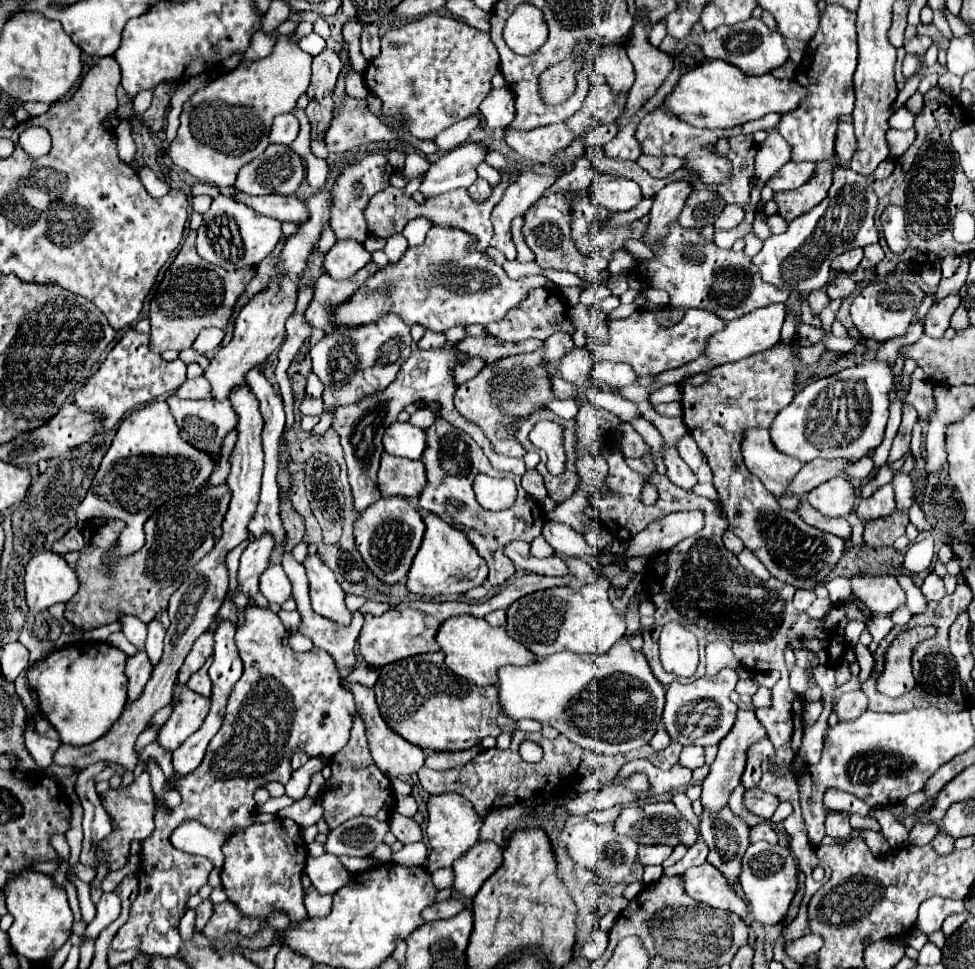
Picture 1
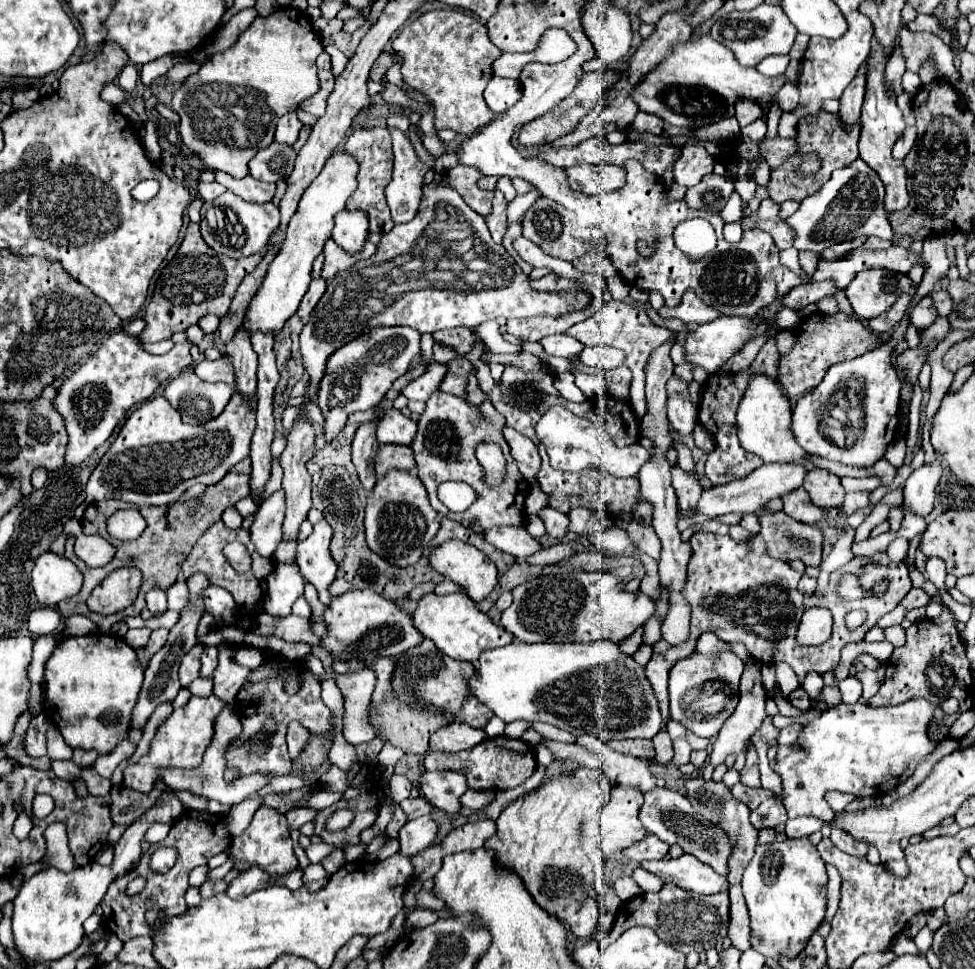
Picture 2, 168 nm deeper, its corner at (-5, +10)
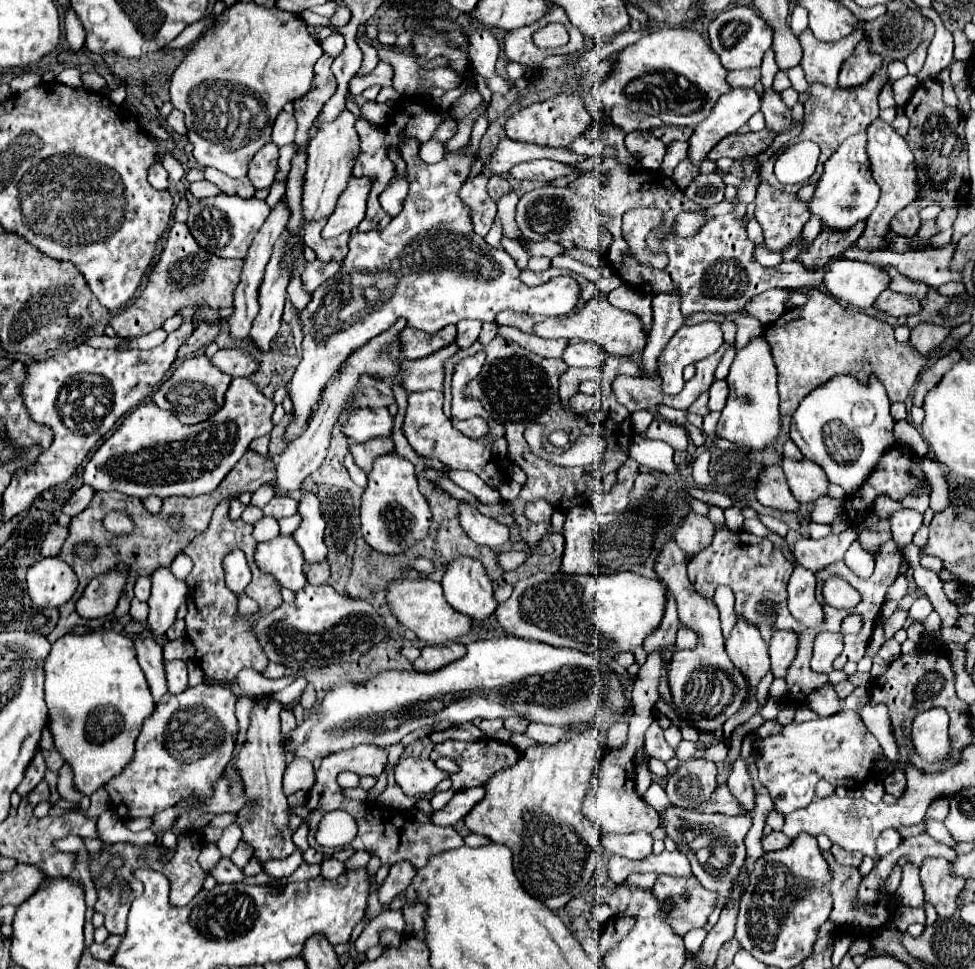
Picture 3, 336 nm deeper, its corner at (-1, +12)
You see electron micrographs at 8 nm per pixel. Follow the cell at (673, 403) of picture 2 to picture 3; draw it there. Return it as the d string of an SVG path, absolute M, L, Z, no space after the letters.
M705 321L699 325L683 325L671 337L669 345L657 357L657 375L665 393L679 393L683 389L683 369L703 357L715 353L723 343L719 323Z

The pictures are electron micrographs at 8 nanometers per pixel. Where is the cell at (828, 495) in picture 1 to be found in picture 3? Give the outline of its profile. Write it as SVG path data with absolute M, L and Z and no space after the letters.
M781 459L781 467L789 485L789 491L793 493L793 497L799 503L811 503L817 501L819 497L823 497L827 493L829 481L827 477L823 477L823 469L819 469L819 465L801 459Z

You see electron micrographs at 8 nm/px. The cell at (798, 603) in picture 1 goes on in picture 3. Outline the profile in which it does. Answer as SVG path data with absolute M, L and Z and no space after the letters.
M795 567L787 591L789 591L789 611L799 623L807 627L819 627L823 621L823 609L815 599L817 579L811 571Z

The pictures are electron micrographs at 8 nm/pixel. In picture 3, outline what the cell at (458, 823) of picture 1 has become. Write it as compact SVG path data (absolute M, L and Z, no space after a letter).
M405 757L395 765L395 781L403 789L405 795L431 793L439 781L447 779L449 773L435 767L429 759Z

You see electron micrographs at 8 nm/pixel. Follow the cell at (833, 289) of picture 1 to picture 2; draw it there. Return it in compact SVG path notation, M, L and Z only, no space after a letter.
M833 279L821 281L821 283L805 283L795 287L789 295L785 295L785 307L801 311L803 307L807 307L809 303L815 303L823 297L833 297L837 293L837 285Z

